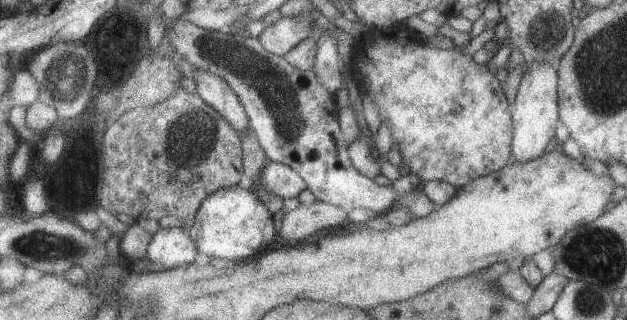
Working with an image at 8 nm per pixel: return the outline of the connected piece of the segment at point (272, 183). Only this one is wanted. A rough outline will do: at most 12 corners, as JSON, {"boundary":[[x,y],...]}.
{"boundary":[[270,160],[261,179],[282,198],[309,188],[291,166]]}

